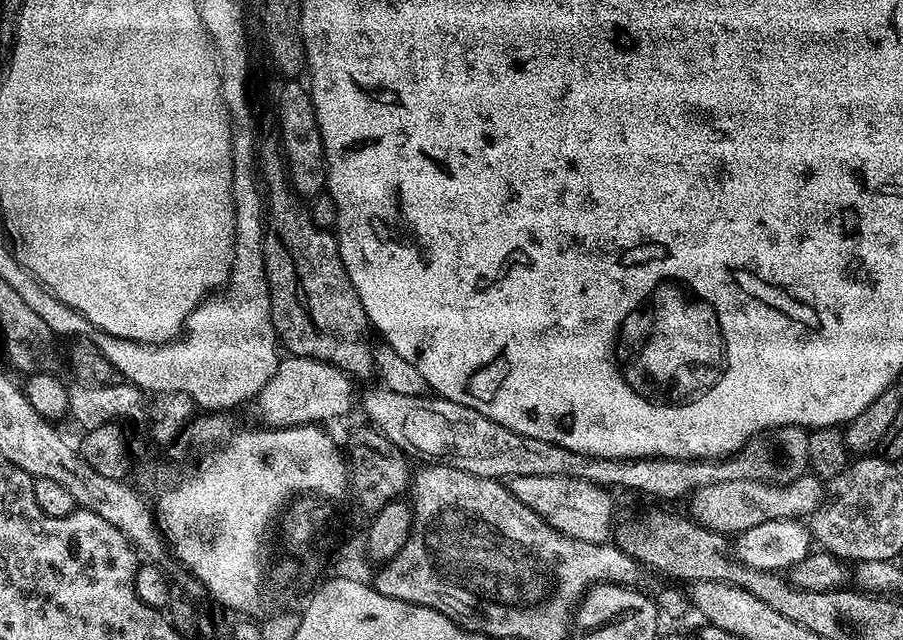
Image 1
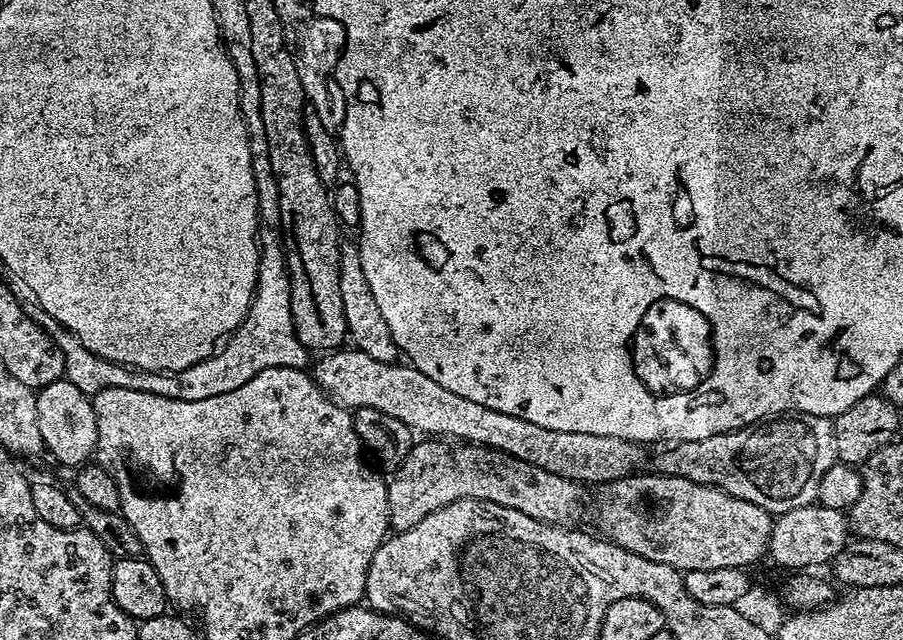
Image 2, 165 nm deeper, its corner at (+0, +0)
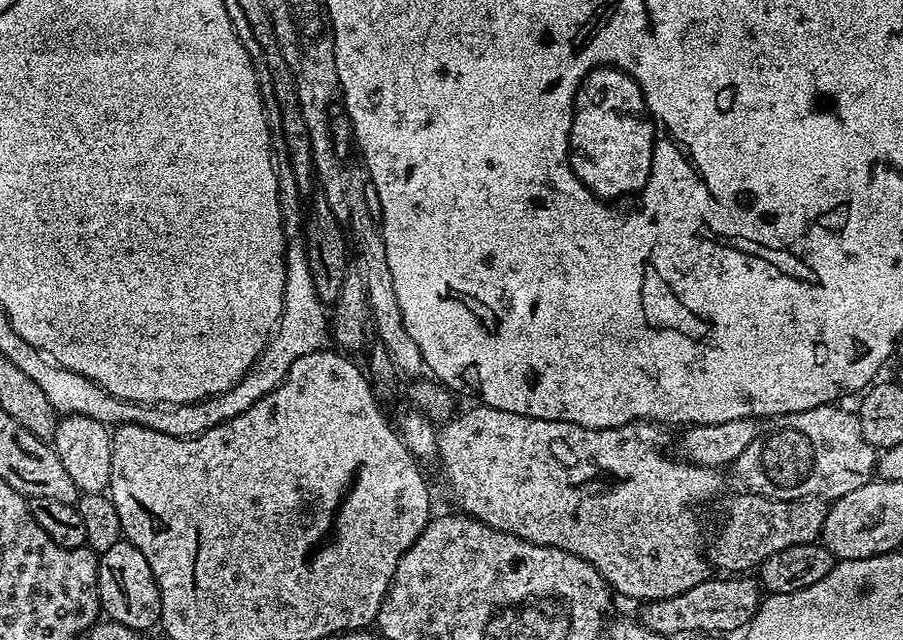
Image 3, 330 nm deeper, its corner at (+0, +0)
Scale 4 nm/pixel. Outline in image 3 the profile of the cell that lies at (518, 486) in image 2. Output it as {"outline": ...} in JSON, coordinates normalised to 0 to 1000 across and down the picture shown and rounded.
{"outline":[[[539,634],[523,638],[519,644],[502,648],[501,655],[488,661],[483,678],[483,709],[485,725],[492,730],[492,744],[496,748],[496,763],[503,780],[509,786],[508,798],[532,813],[553,831],[569,834],[588,850],[614,853],[653,878],[658,891],[673,911],[679,927],[697,931],[703,941],[746,934],[746,928],[755,928],[764,922],[764,916],[773,916],[773,909],[785,905],[786,883],[781,858],[775,856],[775,800],[771,792],[788,781],[797,769],[798,739],[792,731],[780,731],[772,725],[761,725],[748,711],[739,713],[730,700],[732,670],[725,661],[714,655],[703,663],[690,663],[683,669],[650,669],[636,659],[621,656],[601,656],[587,653],[578,647],[569,647],[560,641],[551,641]]]}

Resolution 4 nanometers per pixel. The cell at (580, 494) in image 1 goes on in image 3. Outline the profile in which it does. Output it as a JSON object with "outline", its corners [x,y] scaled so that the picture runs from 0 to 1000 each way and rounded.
{"outline":[[[811,775],[806,789],[802,794],[802,814],[788,844],[788,852],[783,852],[782,867],[784,880],[790,889],[798,888],[802,897],[828,897],[841,889],[842,881],[853,866],[862,859],[870,859],[870,853],[884,853],[885,850],[898,850],[911,833],[913,811],[917,802],[914,783],[907,778],[894,781],[858,781],[847,775]]]}

